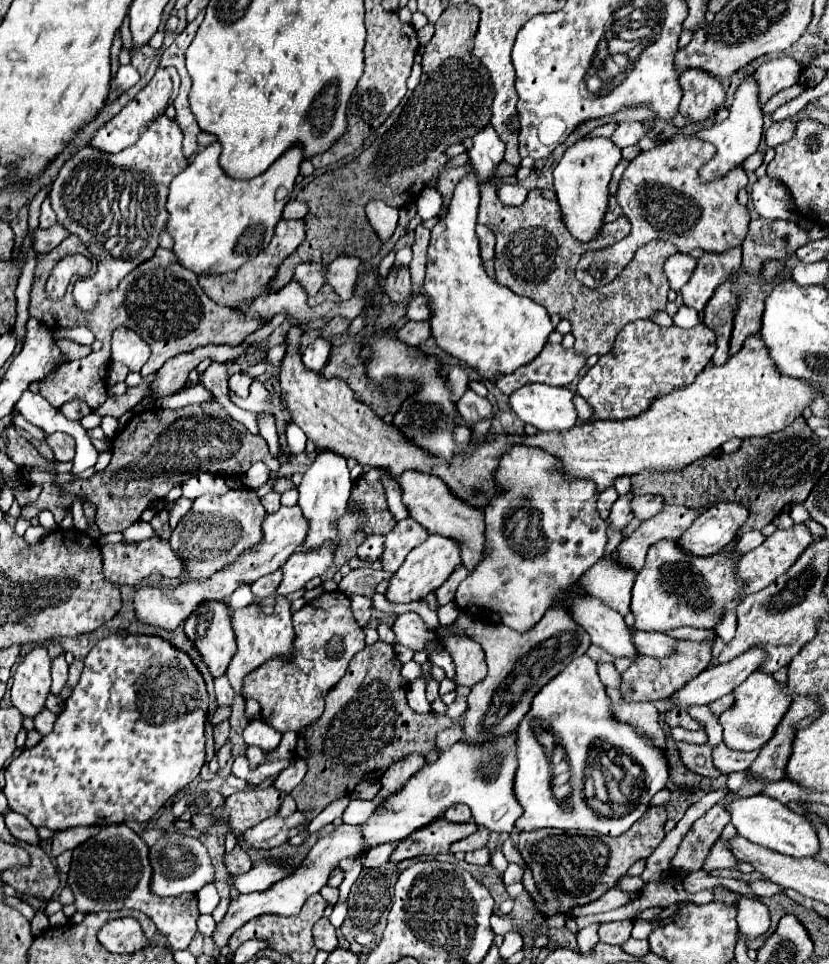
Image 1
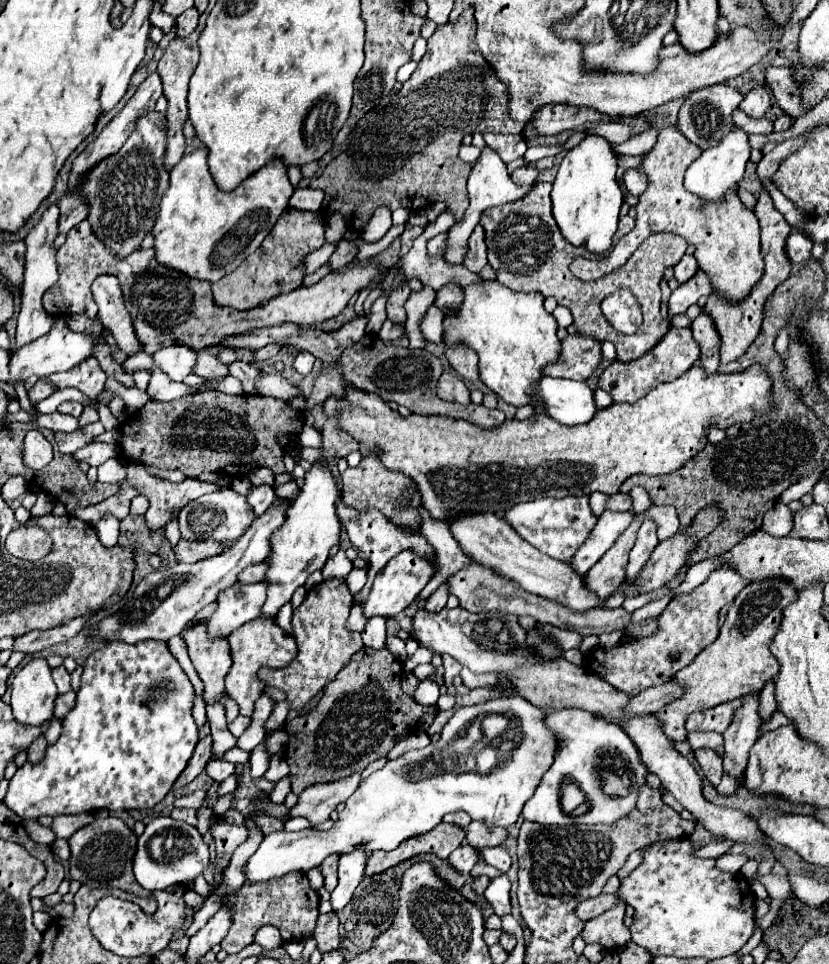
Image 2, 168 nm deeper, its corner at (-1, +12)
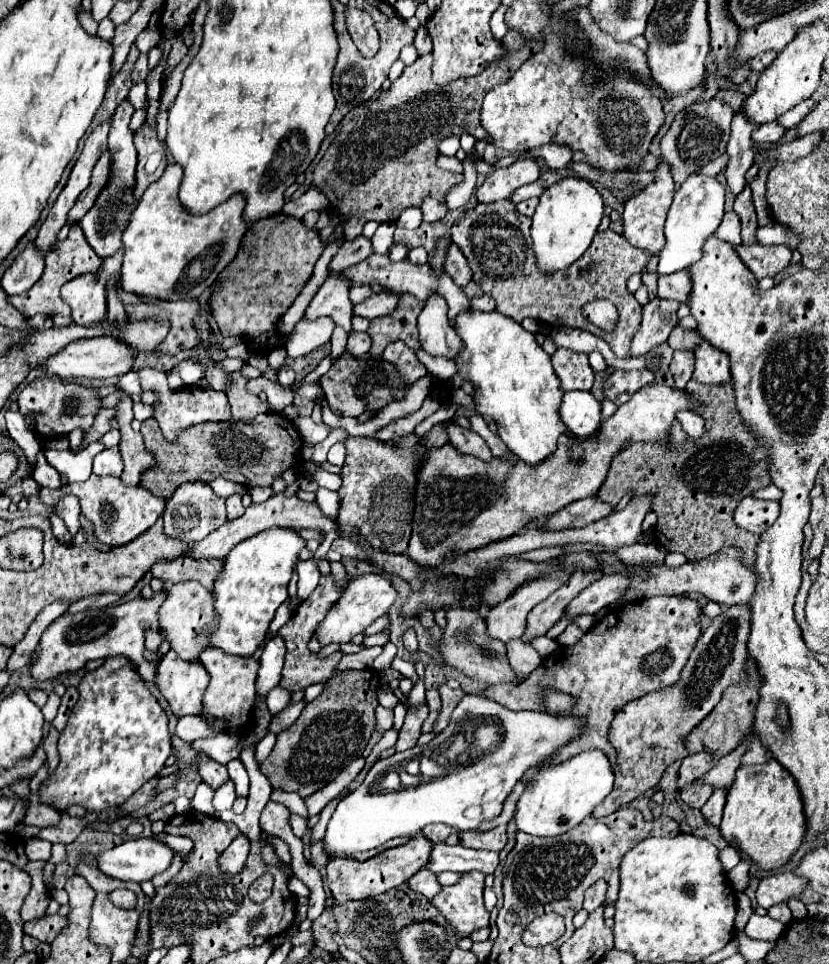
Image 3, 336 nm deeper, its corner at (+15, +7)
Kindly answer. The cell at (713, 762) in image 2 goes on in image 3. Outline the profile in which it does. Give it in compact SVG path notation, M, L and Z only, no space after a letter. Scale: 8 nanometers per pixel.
M692 781L692 783L684 785L684 789L680 789L682 801L692 809L700 809L708 801L710 795L712 795L712 787L706 783L698 785L698 781Z

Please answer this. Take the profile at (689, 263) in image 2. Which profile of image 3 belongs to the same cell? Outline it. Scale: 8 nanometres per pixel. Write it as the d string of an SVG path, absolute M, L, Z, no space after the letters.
M688 271L670 273L668 277L658 279L658 297L660 299L678 299L684 303L690 293L690 287L692 285L690 285Z

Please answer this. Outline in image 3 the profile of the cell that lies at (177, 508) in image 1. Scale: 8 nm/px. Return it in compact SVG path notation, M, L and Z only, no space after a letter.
M230 495L226 499L226 507L228 507L228 519L236 519L244 513L244 505L242 505L242 495Z

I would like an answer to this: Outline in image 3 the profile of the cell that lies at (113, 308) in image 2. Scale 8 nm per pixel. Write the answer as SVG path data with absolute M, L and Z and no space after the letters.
M116 251L114 257L104 259L100 273L80 275L62 287L62 299L72 309L76 325L92 327L100 325L106 317L106 279L120 273L124 251Z

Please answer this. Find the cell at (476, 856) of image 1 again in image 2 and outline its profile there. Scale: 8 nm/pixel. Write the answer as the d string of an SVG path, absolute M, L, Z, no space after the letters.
M466 844L466 846L458 846L458 848L450 854L448 864L450 864L458 874L466 876L466 874L472 870L472 866L476 864L476 860L478 860L476 848L472 848L472 846Z

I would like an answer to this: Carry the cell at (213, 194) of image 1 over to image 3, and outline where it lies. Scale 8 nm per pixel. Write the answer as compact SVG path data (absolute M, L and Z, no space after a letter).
M178 163L168 165L164 175L144 191L142 199L138 201L138 205L132 213L130 225L122 235L124 263L122 263L122 271L120 271L120 283L126 291L132 291L136 295L146 295L146 297L168 299L168 301L188 299L188 297L198 299L200 293L204 293L216 281L216 277L224 271L224 267L234 259L234 255L240 247L240 241L248 227L248 223L244 221L244 205L246 205L244 195L234 193L228 201L220 203L210 213L192 215L178 199L178 189L180 189L182 177L184 177L184 169Z

